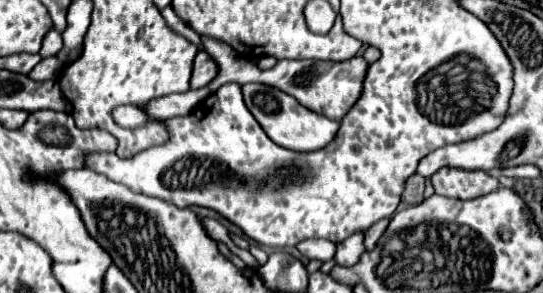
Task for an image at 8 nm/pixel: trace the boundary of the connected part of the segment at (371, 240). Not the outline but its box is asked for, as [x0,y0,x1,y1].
[364,218,390,250]

